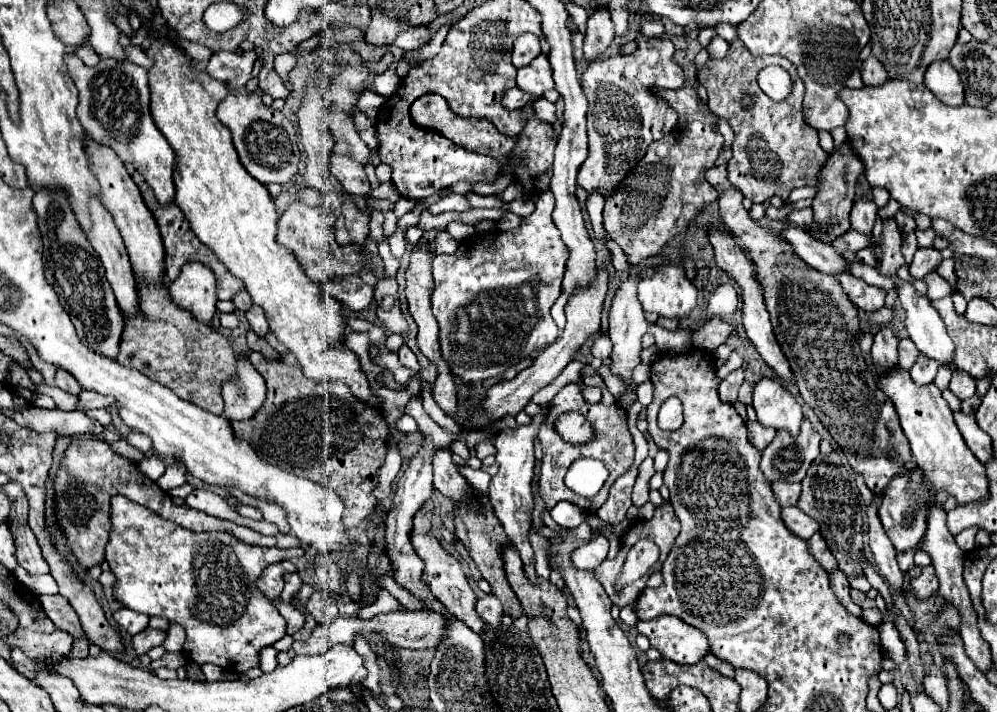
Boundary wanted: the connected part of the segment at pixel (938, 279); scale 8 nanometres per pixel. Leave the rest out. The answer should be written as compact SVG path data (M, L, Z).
M939 273L927 275L925 281L927 281L927 285L929 285L927 297L929 297L931 301L941 299L941 297L947 297L947 295L953 295L953 285L951 285L947 279L943 279Z

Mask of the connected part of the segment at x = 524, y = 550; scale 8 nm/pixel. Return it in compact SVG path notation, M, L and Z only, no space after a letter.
M551 403L541 407L541 413L531 417L531 423L519 425L517 429L505 429L497 435L497 439L495 439L497 455L495 457L497 457L499 471L497 471L495 477L491 477L491 485L489 485L489 501L493 505L493 511L495 511L497 519L503 523L507 537L511 539L511 543L521 553L525 573L533 583L537 579L535 557L533 557L533 549L531 549L531 543L529 543L529 537L527 537L527 533L531 529L531 511L533 511L531 479L533 479L533 465L535 465L535 437L539 435L541 427L545 425L549 409L551 409Z

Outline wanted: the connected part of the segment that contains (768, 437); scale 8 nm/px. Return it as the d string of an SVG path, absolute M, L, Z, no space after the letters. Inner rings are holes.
M757 421L755 423L747 423L747 431L749 431L749 443L755 449L759 449L759 451L763 451L775 439L775 435L777 435L777 431L771 431L769 427L763 427Z

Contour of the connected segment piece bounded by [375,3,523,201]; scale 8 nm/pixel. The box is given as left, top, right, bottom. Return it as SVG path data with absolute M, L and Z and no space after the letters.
M483 3L471 9L471 15L465 15L461 21L457 21L449 29L441 51L433 59L411 67L407 77L403 77L397 86L397 91L381 105L381 111L375 117L379 157L391 167L393 185L403 197L415 201L425 199L445 187L451 187L457 181L491 183L499 173L499 163L495 163L492 157L467 151L436 131L423 131L415 127L409 115L409 107L417 97L425 93L439 93L447 99L453 113L491 117L495 119L499 131L507 135L519 133L519 123L523 123L523 119L519 119L519 111L507 111L501 107L503 91L515 85L509 45L511 35L505 37L501 29L493 27L493 23L485 19L487 11L477 11L491 9L491 5L493 3Z

